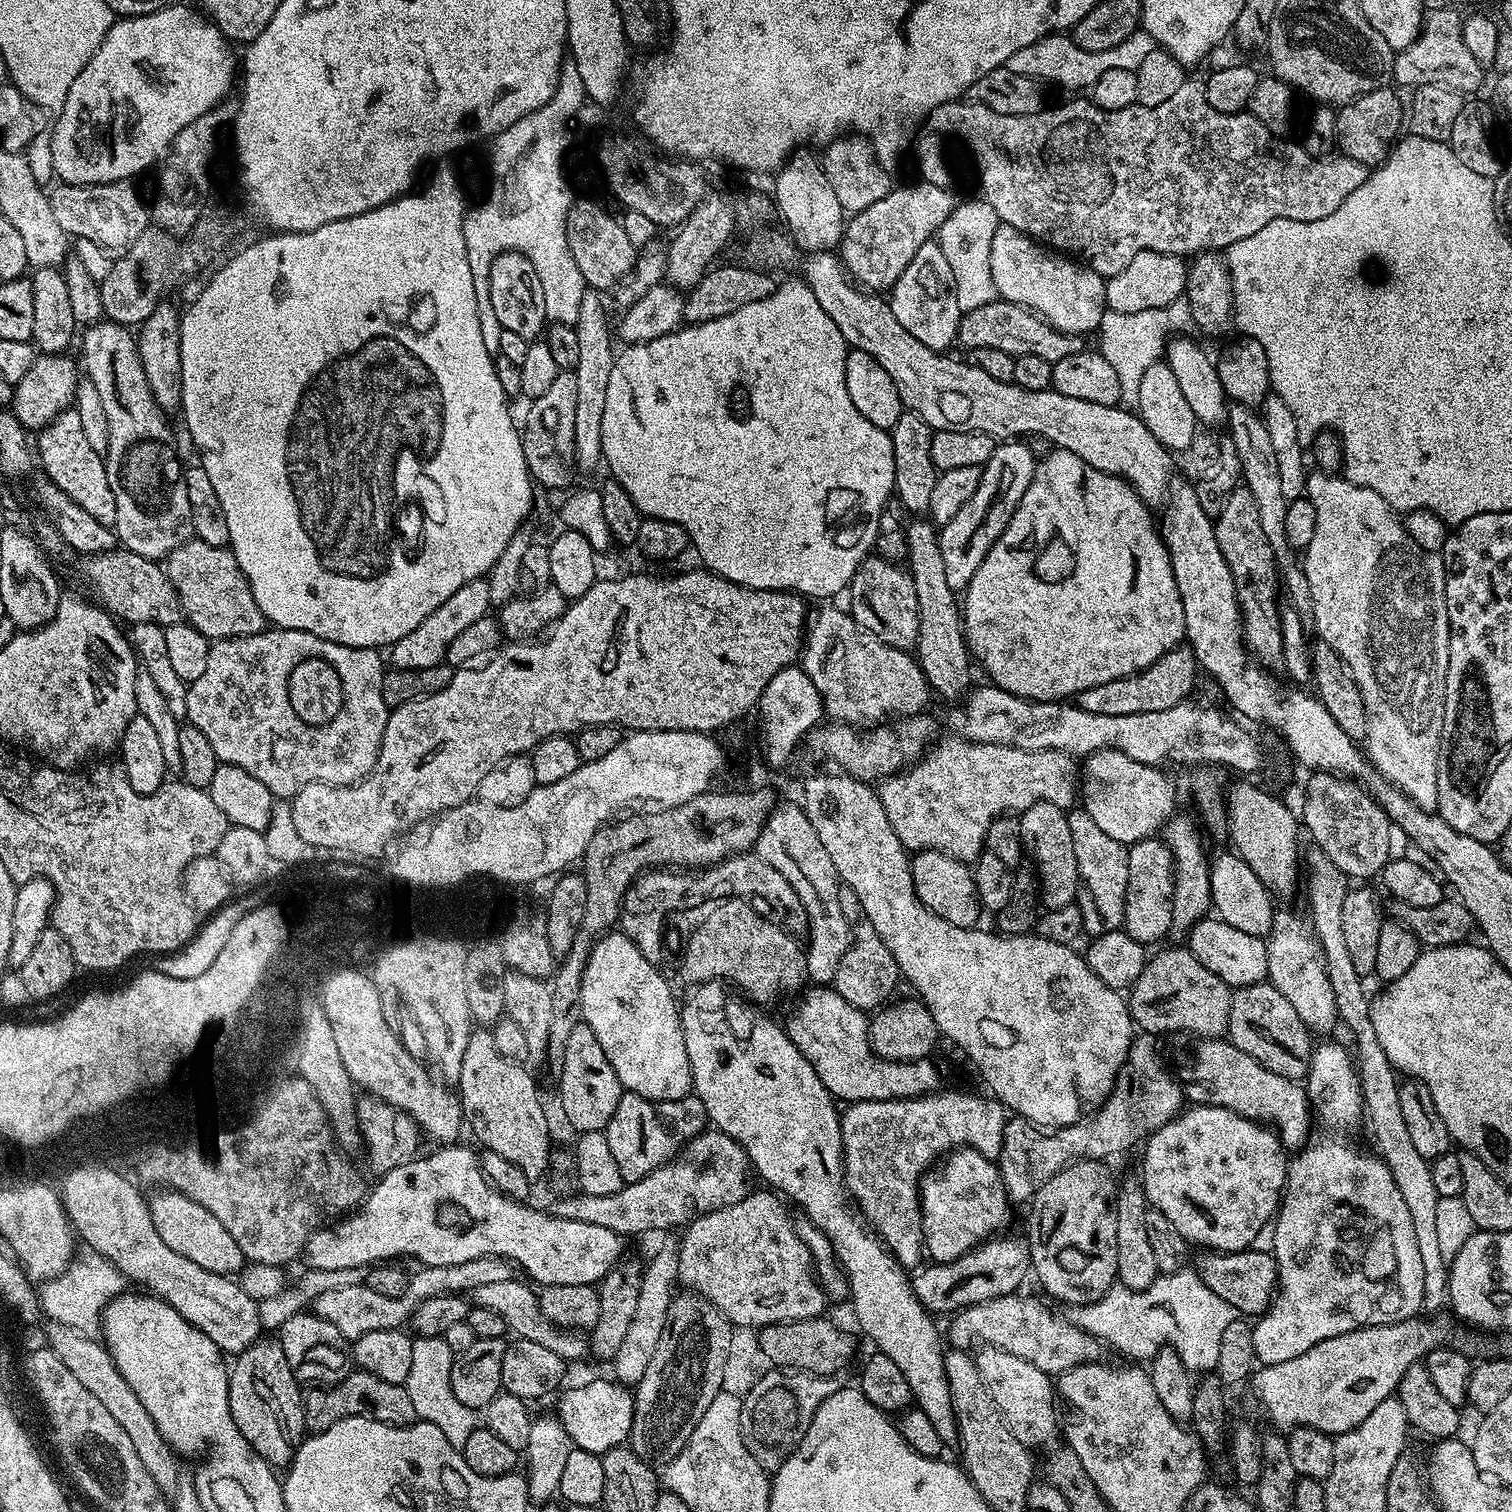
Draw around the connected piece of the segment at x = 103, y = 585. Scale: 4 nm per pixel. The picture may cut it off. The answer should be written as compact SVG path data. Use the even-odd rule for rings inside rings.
M117 546L110 552L87 557L83 563L88 588L96 595L95 603L117 621L128 626L138 622L154 622L165 626L181 623L180 599L170 578L157 561Z

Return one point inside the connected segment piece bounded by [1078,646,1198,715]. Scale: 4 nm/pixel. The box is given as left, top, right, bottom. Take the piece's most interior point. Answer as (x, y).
(1167, 682)

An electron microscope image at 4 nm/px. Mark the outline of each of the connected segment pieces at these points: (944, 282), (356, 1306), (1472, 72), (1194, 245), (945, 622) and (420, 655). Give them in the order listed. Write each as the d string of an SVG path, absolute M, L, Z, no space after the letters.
M931 239L918 246L918 254L910 258L910 266L902 270L898 282L890 290L890 303L894 318L898 318L922 346L930 346L930 350L944 354L951 349L948 348L951 344L957 343L962 315L958 306L958 278L954 270L950 270L950 262L946 262L943 243Z
M487 1256L470 1262L458 1262L458 1266L420 1266L409 1275L406 1290L398 1298L386 1298L375 1293L365 1284L345 1286L319 1294L310 1305L311 1311L321 1316L330 1326L336 1326L349 1341L358 1339L370 1330L403 1329L412 1319L417 1304L426 1298L449 1294L470 1294L478 1286L487 1286L493 1282L506 1282L513 1279L514 1268L501 1256Z
M1433 8L1425 15L1424 26L1420 29L1418 38L1410 46L1399 49L1395 53L1390 64L1391 79L1396 79L1397 85L1412 84L1419 86L1422 84L1440 84L1444 88L1452 88L1461 94L1476 92L1484 84L1485 65L1478 63L1474 56L1466 50L1466 45L1462 40L1463 19L1461 13L1455 8Z
M1185 79L1184 84L1162 106L1142 106L1134 103L1126 109L1104 110L1092 103L1091 99L1072 100L1069 104L1060 104L1057 108L1045 107L1042 112L1025 116L1007 116L990 110L990 106L982 106L967 98L942 102L929 114L927 127L941 137L957 136L968 143L972 156L976 159L976 172L980 175L980 188L984 191L983 199L996 211L999 223L1014 226L1037 242L1043 242L1072 258L1079 258L1087 267L1093 268L1102 277L1110 277L1126 269L1136 254L1142 251L1160 251L1183 258L1193 254L1227 250L1234 242L1242 242L1242 238L1250 238L1250 234L1262 230L1266 222L1275 220L1297 220L1298 222L1314 222L1318 218L1326 218L1326 214L1334 214L1362 182L1366 182L1370 171L1369 165L1360 164L1354 158L1343 154L1331 156L1311 156L1299 142L1275 136L1251 112L1223 112L1214 110L1210 102L1206 102L1203 83L1198 79Z
M916 518L912 525L907 525L908 556L906 559L907 571L912 574L914 582L914 594L918 594L918 638L914 655L916 663L920 665L922 674L928 679L929 689L936 692L944 700L963 701L966 693L973 687L972 668L974 660L968 650L968 641L964 638L964 618L962 604L957 593L952 591L950 582L946 582L946 569L942 562L942 546L938 535L937 525L931 519Z
M484 578L471 580L466 582L466 586L462 586L462 590L454 590L454 594L450 594L450 598L446 598L446 602L442 602L442 606L438 606L438 610L434 610L434 614L426 618L426 622L414 626L414 630L410 630L406 638L398 638L398 642L390 645L391 667L402 670L426 670L426 666L445 663L444 655L446 650L450 650L450 642L454 642L454 638L462 634L462 630L467 630L472 623L478 622L478 618L489 615L489 600L488 581Z

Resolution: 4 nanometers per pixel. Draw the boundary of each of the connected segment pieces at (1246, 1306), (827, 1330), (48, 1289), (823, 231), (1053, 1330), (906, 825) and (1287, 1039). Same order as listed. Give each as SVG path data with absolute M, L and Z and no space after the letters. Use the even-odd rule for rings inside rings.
M1251 1250L1242 1252L1214 1252L1205 1251L1204 1256L1194 1270L1218 1294L1220 1298L1230 1302L1234 1306L1237 1314L1244 1318L1259 1318L1267 1312L1268 1307L1274 1303L1276 1289L1278 1287L1276 1279L1278 1270L1276 1269L1276 1257L1271 1252L1258 1253Z
M828 1318L792 1320L789 1324L768 1324L759 1329L760 1348L770 1362L780 1370L809 1372L812 1376L835 1377L856 1356L856 1344L848 1332L843 1332Z
M89 1251L84 1256L77 1255L60 1276L43 1281L38 1288L38 1299L43 1315L48 1315L49 1321L92 1334L95 1333L95 1328L97 1331L104 1305L113 1299L125 1284L126 1280L119 1270L96 1252Z
M808 150L791 153L775 173L774 208L779 215L780 212L784 215L787 231L797 249L804 251L805 248L808 254L832 252L839 249L840 239L844 236L846 213L842 202L838 202L838 194L834 194L834 186L830 186L826 178L821 161L804 151Z
M1020 1295L994 1298L955 1313L948 1332L946 1328L947 1343L956 1350L972 1350L980 1345L1001 1348L1018 1358L1026 1358L1026 1362L1038 1366L1038 1370L1053 1378L1074 1366L1090 1364L1103 1357L1100 1355L1106 1351L1105 1345L1096 1337L1084 1332L1071 1319L1055 1316L1042 1301Z
M963 738L955 739L944 740L937 748L929 747L915 764L879 781L878 791L886 818L890 818L898 842L902 842L909 853L941 852L965 862L974 862L985 851L988 831L996 817L1025 812L1045 799L1056 784L1052 776L1068 776L1069 794L1074 798L1081 795L1082 772L1075 756L1067 756L1058 750L1027 752L1014 746L974 744Z
M1251 984L1233 991L1226 1036L1238 1046L1238 1050L1250 1054L1250 1058L1274 1074L1299 1081L1308 1075L1308 1061L1314 1047L1313 1033L1308 1031L1294 1006L1290 1006L1290 1001L1273 984Z

